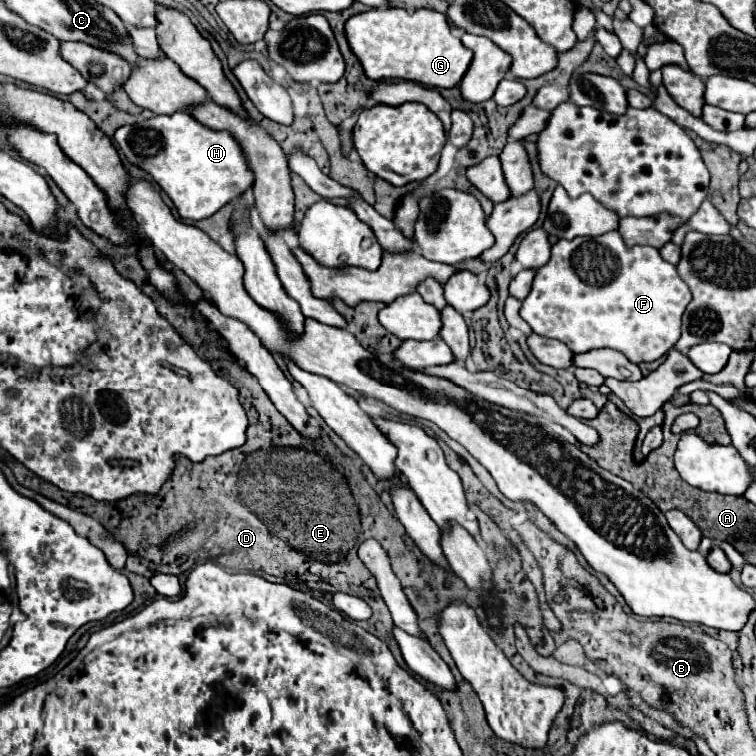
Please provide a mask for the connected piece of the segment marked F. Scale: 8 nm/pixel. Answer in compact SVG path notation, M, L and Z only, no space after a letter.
M610 231L610 233L600 235L600 237L576 237L576 239L572 239L572 241L560 239L560 241L552 247L552 257L550 257L550 261L536 271L532 291L530 291L530 295L524 299L522 309L520 309L520 315L522 315L522 319L532 327L532 331L534 331L536 335L542 335L542 337L546 337L546 339L562 341L562 343L566 343L574 353L586 353L586 351L592 351L592 349L610 347L610 349L616 349L616 351L624 353L632 363L638 365L638 363L644 363L644 361L650 363L650 361L660 359L662 355L666 355L666 353L676 345L676 341L680 339L682 313L686 311L686 305L690 303L690 299L692 299L692 295L690 295L688 285L680 279L676 267L670 265L668 261L664 261L664 259L660 257L660 251L658 251L658 249L654 249L654 247L642 247L642 245L626 247L624 239L620 239L620 233L618 233L618 231Z

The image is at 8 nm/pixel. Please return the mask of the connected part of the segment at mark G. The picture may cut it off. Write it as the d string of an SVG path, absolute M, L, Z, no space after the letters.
M368 9L346 21L346 37L366 75L374 81L406 79L426 87L452 89L462 81L472 63L472 51L452 33L446 15L434 9Z

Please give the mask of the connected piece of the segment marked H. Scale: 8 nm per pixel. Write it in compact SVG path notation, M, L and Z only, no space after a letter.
M184 111L120 127L114 139L128 161L150 173L154 183L166 191L182 219L206 219L254 183L254 171L240 143L228 131L208 129Z

